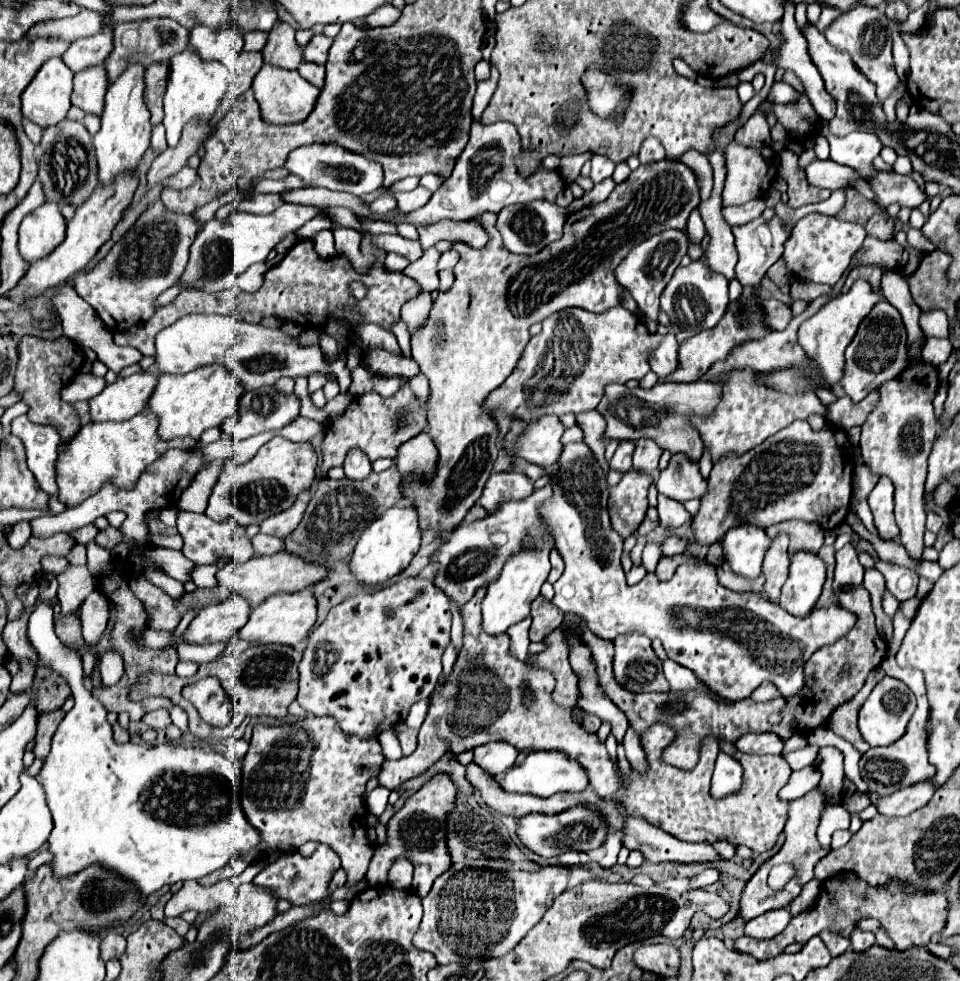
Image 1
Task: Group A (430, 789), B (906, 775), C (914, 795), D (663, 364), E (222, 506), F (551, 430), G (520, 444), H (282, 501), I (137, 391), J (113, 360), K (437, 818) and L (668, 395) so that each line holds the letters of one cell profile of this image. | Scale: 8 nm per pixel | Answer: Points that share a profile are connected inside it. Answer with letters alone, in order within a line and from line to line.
A K
B
C
D
E H
F G
I
J
L

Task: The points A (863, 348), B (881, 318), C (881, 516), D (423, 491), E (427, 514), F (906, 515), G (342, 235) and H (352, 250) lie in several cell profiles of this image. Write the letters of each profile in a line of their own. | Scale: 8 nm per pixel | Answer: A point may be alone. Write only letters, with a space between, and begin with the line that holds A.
A B
C
D E
F
G H

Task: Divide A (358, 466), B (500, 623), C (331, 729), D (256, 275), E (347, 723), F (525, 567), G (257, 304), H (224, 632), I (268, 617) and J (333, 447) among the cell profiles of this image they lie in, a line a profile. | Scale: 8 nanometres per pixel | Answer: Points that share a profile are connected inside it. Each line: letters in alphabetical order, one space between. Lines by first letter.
A
B F
C
D
E
G
H
I
J

